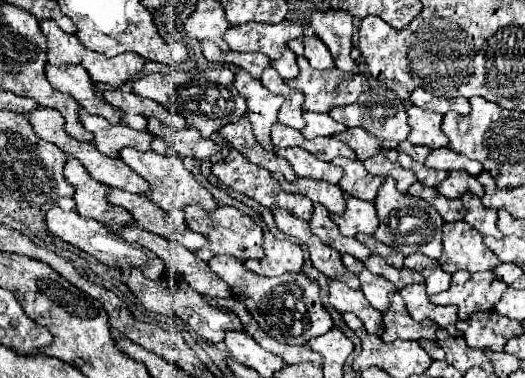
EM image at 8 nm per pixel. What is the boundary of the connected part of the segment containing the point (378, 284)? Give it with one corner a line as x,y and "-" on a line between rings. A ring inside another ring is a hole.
343,254
341,258
343,258
343,264
345,264
351,272
355,272
355,274
359,276
359,280
361,280
361,290
363,290
367,302
369,302
375,310
379,310
379,312
387,310
387,308
389,308
389,292
397,292
395,286
393,286
389,280
371,274
361,260
357,260
357,258
349,256
349,254

